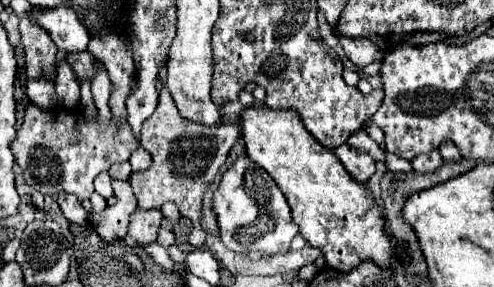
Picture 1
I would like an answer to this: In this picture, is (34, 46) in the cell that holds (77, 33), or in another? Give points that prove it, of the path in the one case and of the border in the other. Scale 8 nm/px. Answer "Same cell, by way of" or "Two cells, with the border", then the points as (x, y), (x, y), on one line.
Two cells, with the border (50, 9), (50, 11), (42, 11), (34, 15), (33, 18), (37, 24), (40, 24), (51, 35), (60, 54)

